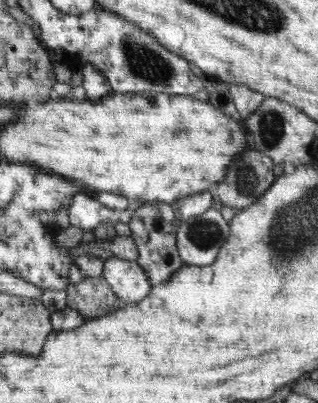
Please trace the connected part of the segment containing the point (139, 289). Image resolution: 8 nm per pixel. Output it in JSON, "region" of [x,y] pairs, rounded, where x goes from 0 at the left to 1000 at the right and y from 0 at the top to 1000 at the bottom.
{"region":[[[343,640],[327,648],[321,682],[374,734],[381,757],[456,742],[481,710],[431,648]]]}

